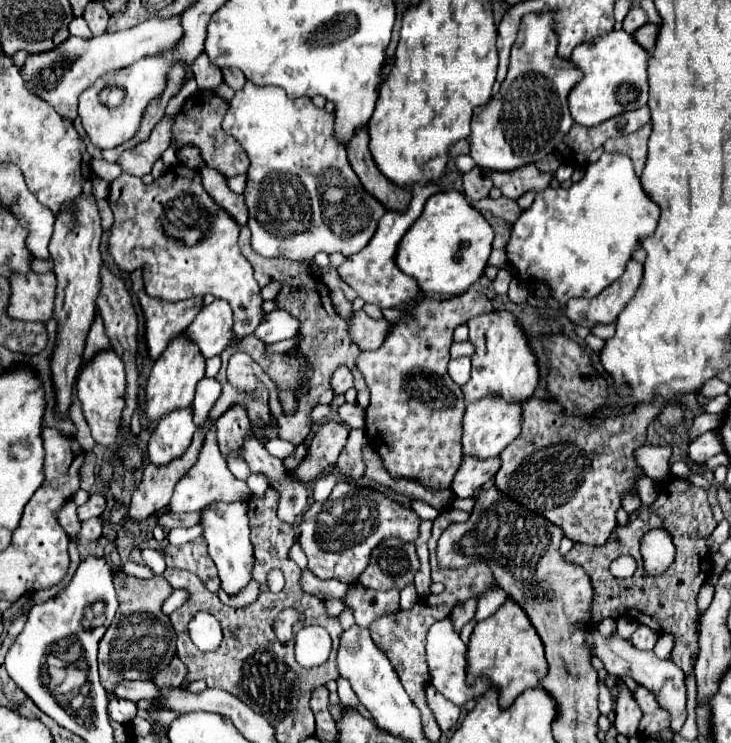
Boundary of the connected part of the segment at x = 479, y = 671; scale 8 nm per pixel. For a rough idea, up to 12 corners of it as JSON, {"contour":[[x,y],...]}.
{"contour":[[506,599],[476,623],[468,681],[490,677],[504,709],[548,669],[528,615]]}

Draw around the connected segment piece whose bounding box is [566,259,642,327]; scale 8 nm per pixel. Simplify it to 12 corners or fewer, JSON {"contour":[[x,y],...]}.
{"contour":[[642,263],[600,295],[574,297],[566,305],[570,321],[592,327],[612,323],[642,281]]}

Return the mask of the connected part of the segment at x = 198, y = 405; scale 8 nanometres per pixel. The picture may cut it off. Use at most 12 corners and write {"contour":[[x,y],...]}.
{"contour":[[204,377],[192,403],[196,427],[206,421],[220,383]]}

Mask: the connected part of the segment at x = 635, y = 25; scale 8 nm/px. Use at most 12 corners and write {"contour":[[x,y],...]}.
{"contour":[[632,7],[624,19],[624,31],[634,33],[648,23],[642,7]]}

